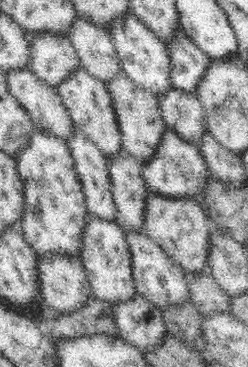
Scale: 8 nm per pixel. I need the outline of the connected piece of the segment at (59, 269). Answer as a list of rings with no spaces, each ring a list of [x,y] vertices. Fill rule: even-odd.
[[[38,255],[40,298],[58,313],[72,313],[92,296],[88,273],[78,258]]]

